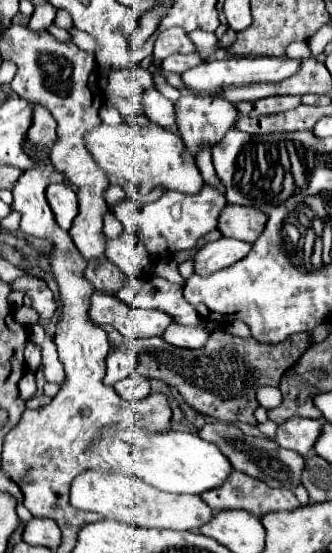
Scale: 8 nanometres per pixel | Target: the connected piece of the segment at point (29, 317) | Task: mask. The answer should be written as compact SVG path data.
M22 306L18 312L16 312L16 320L20 322L20 324L24 324L24 326L32 326L32 324L36 324L38 322L38 312L34 310L34 308L28 308L28 306Z

